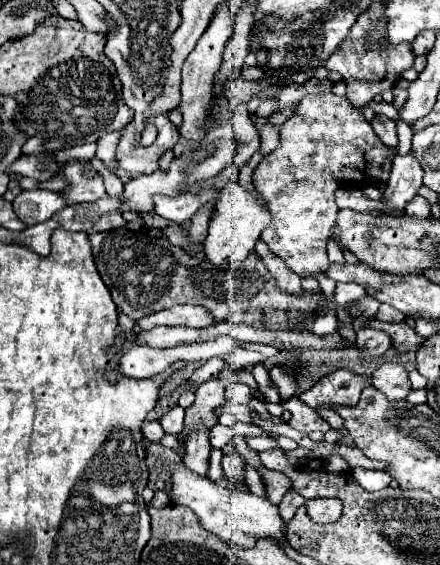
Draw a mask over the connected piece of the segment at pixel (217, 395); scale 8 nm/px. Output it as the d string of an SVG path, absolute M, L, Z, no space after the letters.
M220 378L204 382L196 390L195 402L185 409L184 429L176 436L182 448L196 424L212 428L218 422L218 418L214 416L214 408L218 408L222 402L224 402L224 384Z

